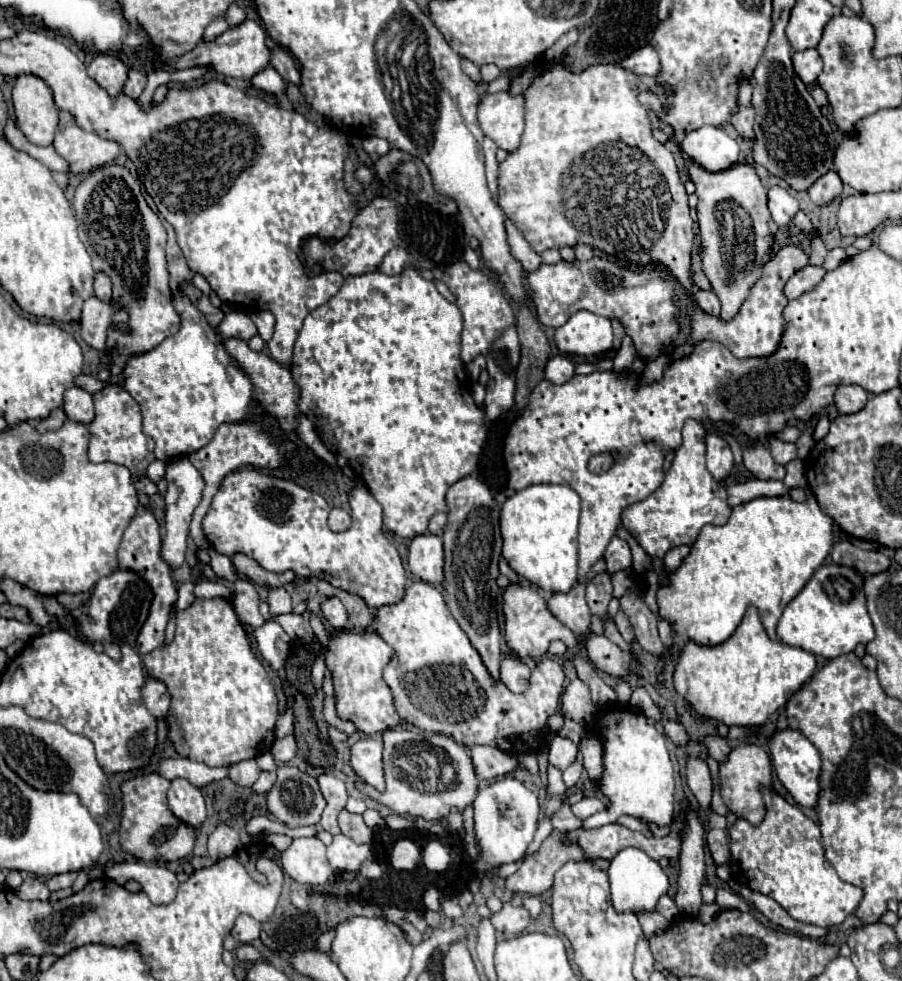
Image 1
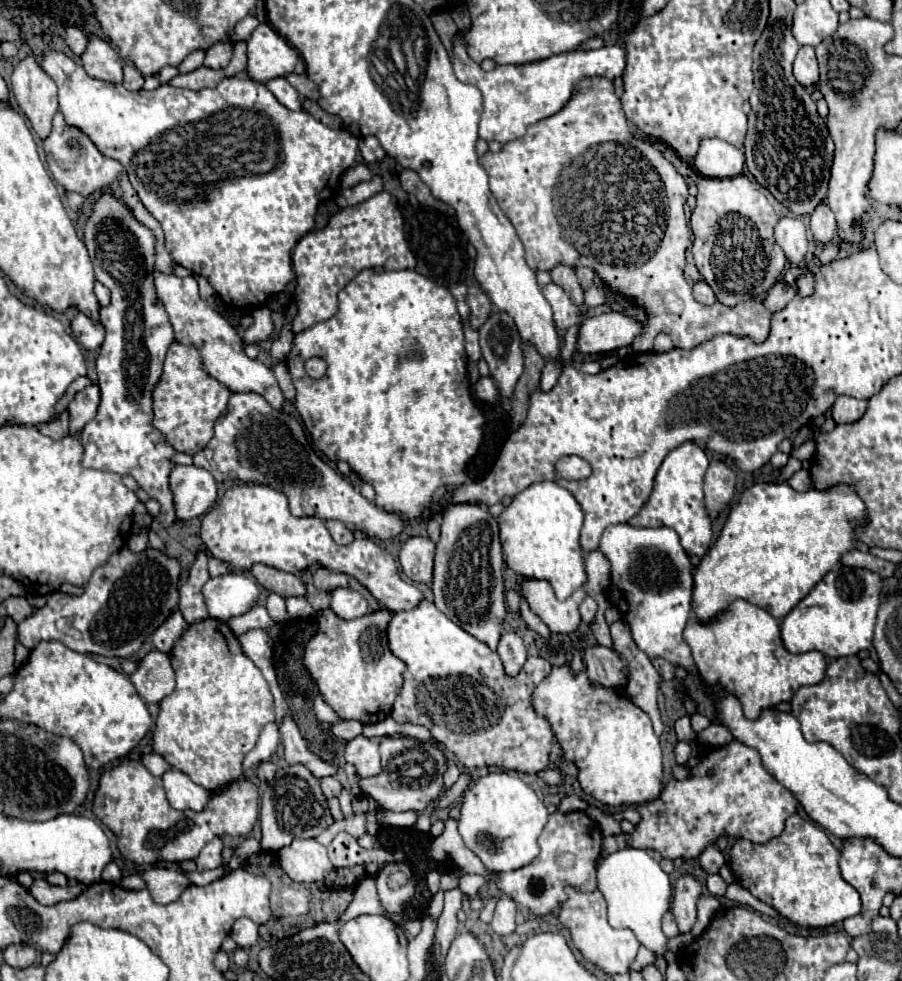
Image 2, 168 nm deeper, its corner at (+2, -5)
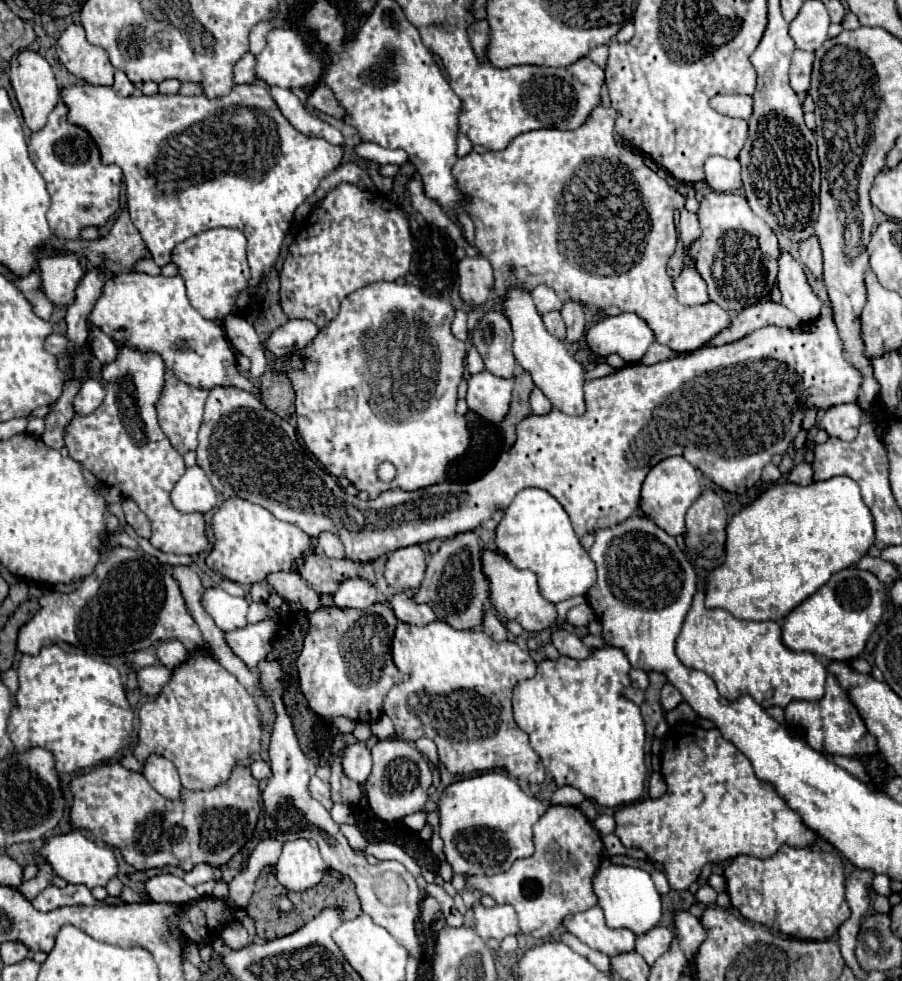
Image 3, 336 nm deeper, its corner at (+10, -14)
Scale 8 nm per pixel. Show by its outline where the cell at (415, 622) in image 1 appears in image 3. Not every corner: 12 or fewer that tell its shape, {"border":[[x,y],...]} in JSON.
{"border":[[398,623],[384,713],[454,775],[544,781],[516,643]]}

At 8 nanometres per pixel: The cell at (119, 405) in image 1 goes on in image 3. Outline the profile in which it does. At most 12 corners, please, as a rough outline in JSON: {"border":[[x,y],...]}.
{"border":[[118,343],[102,405],[74,415],[74,461],[148,515],[194,555],[204,515],[168,497],[186,467],[156,419],[160,353]]}

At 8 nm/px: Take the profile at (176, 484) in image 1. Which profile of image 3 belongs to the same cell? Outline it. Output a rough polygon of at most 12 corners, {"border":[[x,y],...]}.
{"border":[[194,465],[170,499],[180,513],[208,513],[218,495]]}

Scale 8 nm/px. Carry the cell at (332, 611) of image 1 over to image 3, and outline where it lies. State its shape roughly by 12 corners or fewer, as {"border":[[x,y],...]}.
{"border":[[362,579],[344,581],[332,595],[338,609],[366,609],[376,591]]}

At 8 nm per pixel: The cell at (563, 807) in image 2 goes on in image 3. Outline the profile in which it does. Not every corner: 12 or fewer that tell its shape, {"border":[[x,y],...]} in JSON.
{"border":[[504,773],[446,787],[440,837],[454,873],[532,857],[548,805]]}

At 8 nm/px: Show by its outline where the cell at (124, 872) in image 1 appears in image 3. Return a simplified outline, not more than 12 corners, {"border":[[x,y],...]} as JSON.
{"border":[[176,875],[146,881],[152,901],[192,903],[200,895]]}

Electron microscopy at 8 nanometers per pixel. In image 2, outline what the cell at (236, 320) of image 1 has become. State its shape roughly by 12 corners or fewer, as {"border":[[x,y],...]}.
{"border":[[268,306],[252,312],[254,324],[242,332],[246,344],[270,340],[274,320]]}

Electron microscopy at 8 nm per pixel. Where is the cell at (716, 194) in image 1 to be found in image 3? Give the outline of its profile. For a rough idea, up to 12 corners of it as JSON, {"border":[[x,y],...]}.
{"border":[[710,191],[690,245],[710,301],[770,299],[778,239],[742,193]]}

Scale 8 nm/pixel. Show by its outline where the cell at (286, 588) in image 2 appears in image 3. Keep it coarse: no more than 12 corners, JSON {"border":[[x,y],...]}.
{"border":[[296,571],[270,573],[268,587],[284,601],[306,611],[320,607],[314,593]]}

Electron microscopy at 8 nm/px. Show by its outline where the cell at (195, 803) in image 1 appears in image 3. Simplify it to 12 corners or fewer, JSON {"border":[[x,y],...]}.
{"border":[[150,755],[144,777],[168,801],[180,799],[176,767]]}

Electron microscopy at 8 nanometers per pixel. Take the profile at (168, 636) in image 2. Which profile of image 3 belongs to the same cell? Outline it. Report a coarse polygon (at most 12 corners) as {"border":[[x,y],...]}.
{"border":[[178,639],[156,645],[158,661],[174,669],[188,651]]}

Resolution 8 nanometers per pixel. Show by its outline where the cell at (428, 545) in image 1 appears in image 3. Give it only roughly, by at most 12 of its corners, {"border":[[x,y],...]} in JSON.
{"border":[[418,545],[396,549],[384,577],[396,591],[418,589],[426,553]]}

